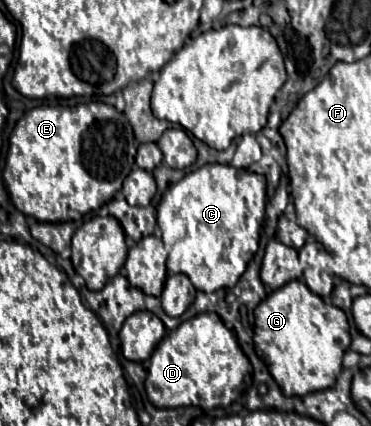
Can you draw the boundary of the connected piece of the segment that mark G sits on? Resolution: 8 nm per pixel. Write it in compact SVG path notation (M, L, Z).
M295 279L281 289L275 289L255 309L253 343L283 395L295 397L335 385L335 379L343 369L343 353L351 345L351 335L345 313L339 307L325 303L319 295L311 293L303 281Z

